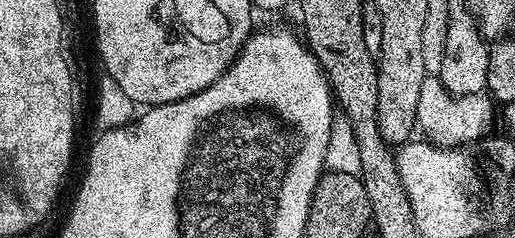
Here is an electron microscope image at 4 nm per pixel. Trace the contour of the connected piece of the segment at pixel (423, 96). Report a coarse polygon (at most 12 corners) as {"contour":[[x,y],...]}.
{"contour":[[428,75],[417,128],[437,147],[485,138],[495,102],[486,93],[452,95]]}

